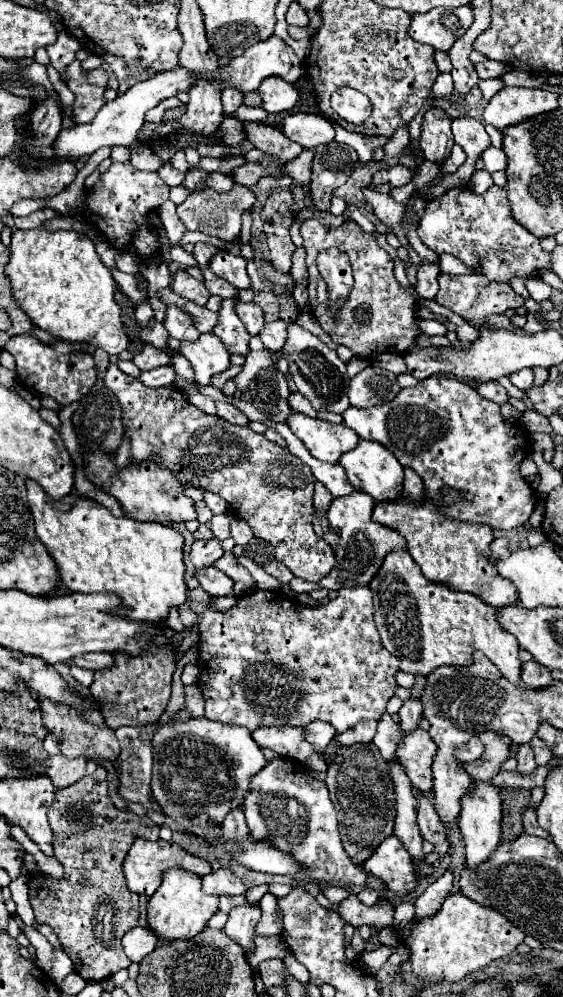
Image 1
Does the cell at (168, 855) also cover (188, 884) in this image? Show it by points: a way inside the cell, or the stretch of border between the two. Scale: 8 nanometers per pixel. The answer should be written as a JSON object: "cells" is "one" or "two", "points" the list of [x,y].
{"cells":"two","points":[[158,889],[161,885],[163,874],[174,867],[181,867],[181,870],[188,870],[193,872],[193,874],[202,876]]}

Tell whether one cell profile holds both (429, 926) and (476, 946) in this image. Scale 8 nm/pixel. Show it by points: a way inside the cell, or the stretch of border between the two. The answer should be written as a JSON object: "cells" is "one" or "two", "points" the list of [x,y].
{"cells":"one","points":[[445,926],[472,941]]}

